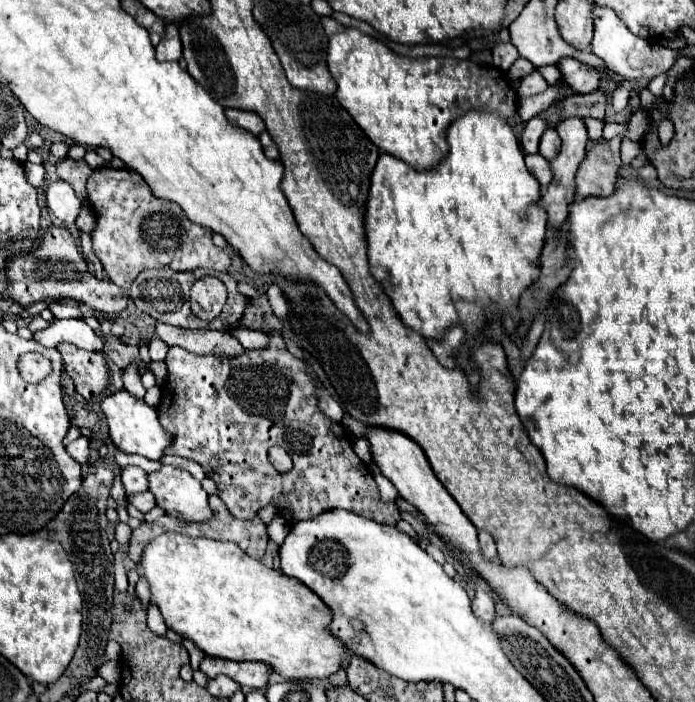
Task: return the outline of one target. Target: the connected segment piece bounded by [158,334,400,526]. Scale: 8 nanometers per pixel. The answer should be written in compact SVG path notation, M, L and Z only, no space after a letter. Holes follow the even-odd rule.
M280 334L270 336L270 348L246 350L244 356L228 360L218 356L198 356L180 346L172 346L168 350L166 364L170 376L168 384L164 384L164 398L158 406L162 428L174 436L174 444L166 448L166 454L198 462L206 476L216 482L218 496L232 516L250 520L260 508L274 504L280 512L290 512L296 522L314 518L330 508L344 508L388 526L394 526L400 520L396 504L384 504L378 498L378 486L364 462L354 454L344 428L318 410L318 398L314 394L316 388L306 372L306 364L288 352ZM274 444L282 446L290 454L294 462L292 470L280 474L268 462L268 448Z

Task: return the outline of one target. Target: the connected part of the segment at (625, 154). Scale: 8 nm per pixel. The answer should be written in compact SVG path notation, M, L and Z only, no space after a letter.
M624 138L622 146L620 146L620 152L622 152L622 162L628 168L628 162L638 156L638 144L632 142L632 140L628 140L628 138Z

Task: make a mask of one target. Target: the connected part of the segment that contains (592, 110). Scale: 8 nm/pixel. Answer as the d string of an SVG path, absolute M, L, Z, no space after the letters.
M596 90L596 92L586 94L586 96L574 94L574 96L568 96L560 108L550 106L548 110L544 110L542 116L546 116L546 120L550 122L552 128L556 126L556 122L558 122L560 118L568 118L568 116L604 120L606 102L608 102L608 94L606 94L604 90Z

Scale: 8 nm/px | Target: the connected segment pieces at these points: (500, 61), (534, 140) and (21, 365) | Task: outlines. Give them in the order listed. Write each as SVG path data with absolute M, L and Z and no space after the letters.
M498 42L494 48L492 48L492 56L494 56L494 66L508 72L508 68L520 58L518 50L514 44L504 44L504 42Z
M534 116L534 118L526 124L526 128L524 128L524 132L522 132L522 148L524 148L526 154L538 152L540 136L544 134L546 128L550 128L550 126L548 126L548 122L546 122L542 116Z
M27 352L21 356L17 367L22 378L28 383L39 383L52 372L49 358L37 352Z

